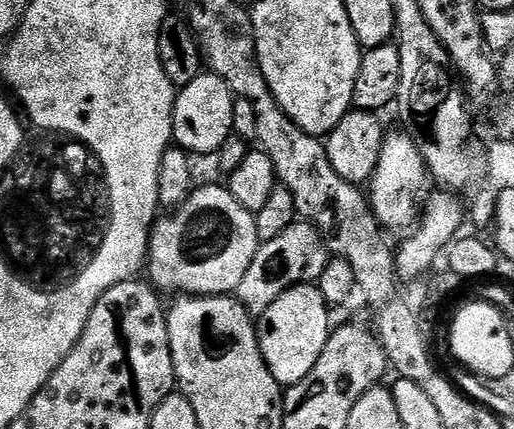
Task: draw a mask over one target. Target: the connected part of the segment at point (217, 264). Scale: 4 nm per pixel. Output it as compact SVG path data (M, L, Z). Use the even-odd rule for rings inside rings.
M224 184L205 185L194 188L183 202L166 215L158 216L149 234L149 256L147 258L148 280L154 289L162 294L192 295L194 297L219 297L236 294L251 259L255 259L259 248L257 240L257 219L237 202Z

